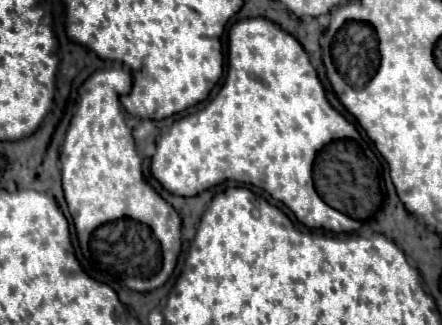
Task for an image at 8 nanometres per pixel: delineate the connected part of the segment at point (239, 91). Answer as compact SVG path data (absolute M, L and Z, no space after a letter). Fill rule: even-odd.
M246 18L230 28L228 62L226 80L214 99L173 115L175 120L170 130L158 140L156 154L152 156L150 170L156 180L178 196L196 196L226 180L236 180L266 190L272 198L284 202L308 228L324 228L336 234L358 230L360 221L330 208L318 196L312 182L312 164L316 152L328 142L362 137L350 120L330 106L318 72L310 64L302 44L268 18Z

